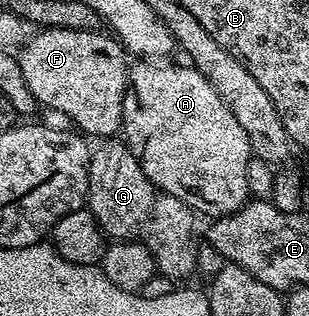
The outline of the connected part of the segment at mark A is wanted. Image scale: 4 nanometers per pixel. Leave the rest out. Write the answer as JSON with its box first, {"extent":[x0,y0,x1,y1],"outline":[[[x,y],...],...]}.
{"extent":[122,59,252,219],"outline":[[[140,59],[135,62],[128,70],[128,91],[124,94],[124,119],[122,122],[122,137],[126,142],[129,149],[131,149],[132,154],[136,156],[137,163],[142,167],[142,171],[146,171],[146,175],[152,180],[153,186],[159,187],[163,192],[174,195],[178,199],[182,199],[182,203],[186,203],[193,211],[197,214],[209,213],[209,218],[215,219],[217,217],[225,217],[226,214],[230,212],[230,207],[239,207],[249,200],[250,194],[248,192],[248,184],[246,183],[246,167],[248,166],[248,161],[252,156],[252,148],[250,143],[246,139],[246,131],[242,131],[242,127],[238,124],[238,119],[234,119],[234,115],[230,111],[230,107],[226,107],[226,103],[222,103],[222,99],[218,95],[218,91],[214,91],[214,87],[210,87],[210,83],[203,77],[198,70],[189,67],[187,64],[184,65],[164,65],[168,63],[161,63],[156,59]]]}

